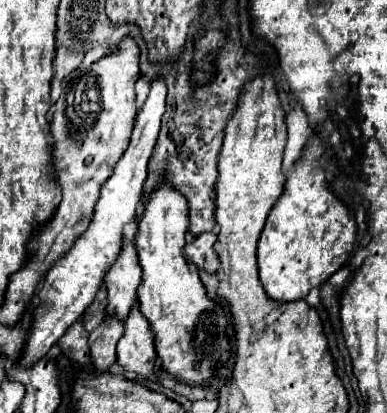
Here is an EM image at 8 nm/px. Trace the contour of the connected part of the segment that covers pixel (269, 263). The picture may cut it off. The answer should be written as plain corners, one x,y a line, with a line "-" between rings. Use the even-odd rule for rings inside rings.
310,137
300,161
290,169
284,193
280,195
278,203
272,207
266,227
262,231
262,237
258,241
258,269
260,269
260,281
266,291
266,295
274,301
298,301
308,295
310,289
320,287
322,283
328,281
332,273
336,273
346,259
354,253
354,243
356,243
356,233
358,233
358,223
354,213
336,197
326,179
326,171
320,167
320,157
324,155
326,147
318,137

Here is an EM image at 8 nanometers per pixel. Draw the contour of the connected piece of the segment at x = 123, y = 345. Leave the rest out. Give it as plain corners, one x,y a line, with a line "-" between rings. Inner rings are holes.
136,305
124,323
124,337
118,341
118,365
136,379
150,379
158,371
156,359
152,331

